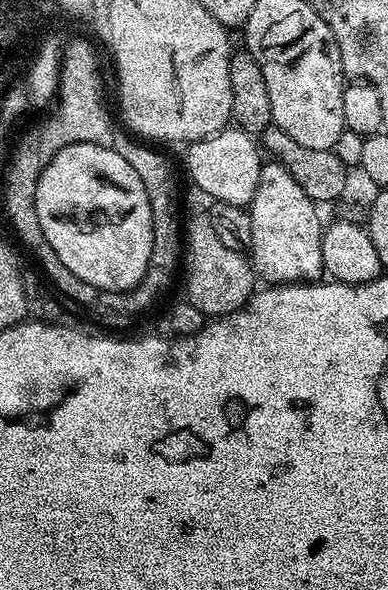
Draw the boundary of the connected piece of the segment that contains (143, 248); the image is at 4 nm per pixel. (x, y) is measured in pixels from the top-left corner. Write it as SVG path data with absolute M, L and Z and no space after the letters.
M77 141L59 150L37 180L35 211L51 251L55 251L59 263L63 263L71 275L83 279L83 283L91 283L91 287L109 295L121 295L124 289L132 291L145 277L153 246L151 203L143 179L135 175L131 163L127 163L116 148L95 141Z

